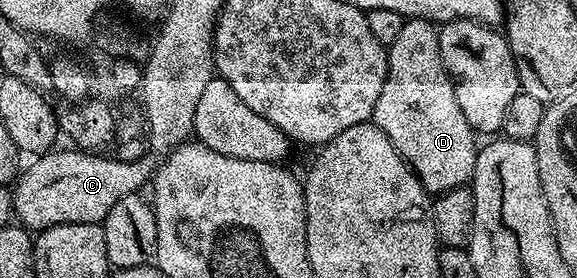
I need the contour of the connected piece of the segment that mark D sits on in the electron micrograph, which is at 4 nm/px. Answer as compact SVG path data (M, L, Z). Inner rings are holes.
M407 19L397 41L387 48L387 76L381 97L377 97L373 122L393 141L397 153L432 196L468 186L474 180L477 135L457 105L455 84L441 57L439 27L431 20Z

